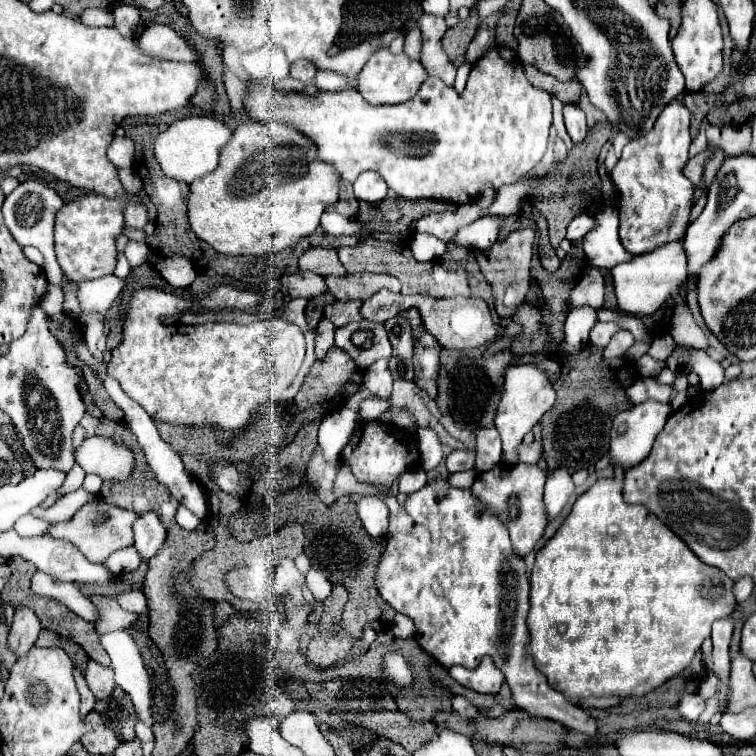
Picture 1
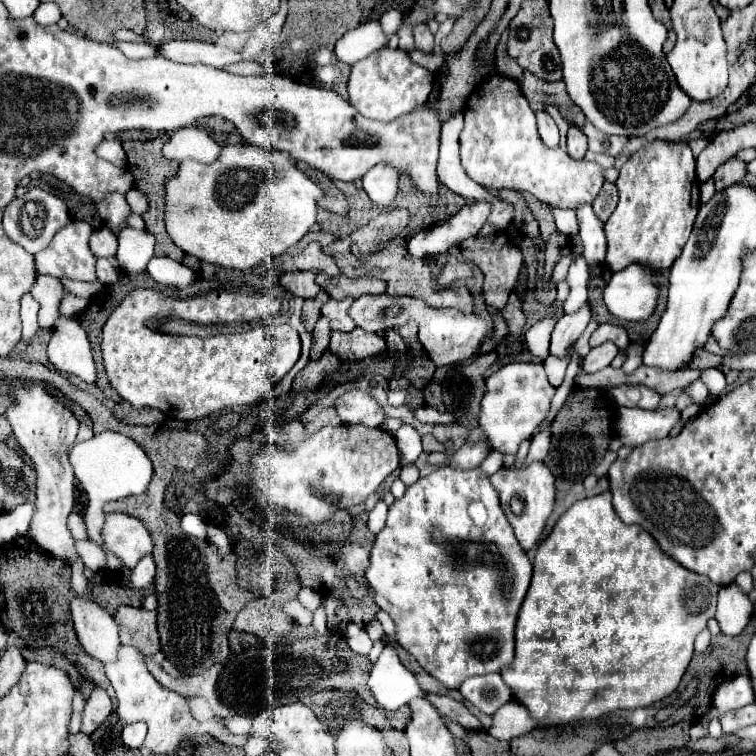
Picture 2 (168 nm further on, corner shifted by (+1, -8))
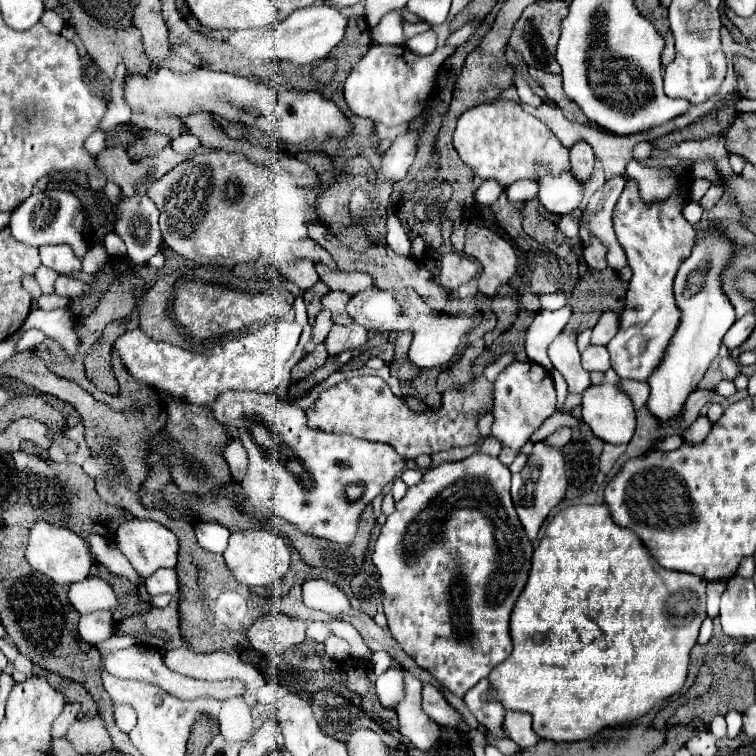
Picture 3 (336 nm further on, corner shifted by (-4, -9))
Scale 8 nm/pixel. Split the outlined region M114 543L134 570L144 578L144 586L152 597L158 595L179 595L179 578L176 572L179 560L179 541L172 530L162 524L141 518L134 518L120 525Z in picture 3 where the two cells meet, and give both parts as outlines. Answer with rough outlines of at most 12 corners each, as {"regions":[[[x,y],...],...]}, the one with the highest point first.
{"regions":[[[134,518],[114,543],[141,578],[175,569],[179,541],[162,524]],[[162,568],[145,578],[152,597],[179,595],[176,569]]]}

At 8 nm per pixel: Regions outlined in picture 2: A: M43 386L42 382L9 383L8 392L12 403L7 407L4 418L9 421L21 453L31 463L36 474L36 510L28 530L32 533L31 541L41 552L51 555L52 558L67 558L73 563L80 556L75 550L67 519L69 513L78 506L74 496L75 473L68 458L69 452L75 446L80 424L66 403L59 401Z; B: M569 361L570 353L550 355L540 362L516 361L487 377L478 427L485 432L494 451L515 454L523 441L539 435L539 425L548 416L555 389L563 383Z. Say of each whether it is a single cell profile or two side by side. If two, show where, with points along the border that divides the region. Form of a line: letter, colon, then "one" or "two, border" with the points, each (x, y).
A: one
B: two, border (542, 361), (541, 363), (548, 380), (556, 387)

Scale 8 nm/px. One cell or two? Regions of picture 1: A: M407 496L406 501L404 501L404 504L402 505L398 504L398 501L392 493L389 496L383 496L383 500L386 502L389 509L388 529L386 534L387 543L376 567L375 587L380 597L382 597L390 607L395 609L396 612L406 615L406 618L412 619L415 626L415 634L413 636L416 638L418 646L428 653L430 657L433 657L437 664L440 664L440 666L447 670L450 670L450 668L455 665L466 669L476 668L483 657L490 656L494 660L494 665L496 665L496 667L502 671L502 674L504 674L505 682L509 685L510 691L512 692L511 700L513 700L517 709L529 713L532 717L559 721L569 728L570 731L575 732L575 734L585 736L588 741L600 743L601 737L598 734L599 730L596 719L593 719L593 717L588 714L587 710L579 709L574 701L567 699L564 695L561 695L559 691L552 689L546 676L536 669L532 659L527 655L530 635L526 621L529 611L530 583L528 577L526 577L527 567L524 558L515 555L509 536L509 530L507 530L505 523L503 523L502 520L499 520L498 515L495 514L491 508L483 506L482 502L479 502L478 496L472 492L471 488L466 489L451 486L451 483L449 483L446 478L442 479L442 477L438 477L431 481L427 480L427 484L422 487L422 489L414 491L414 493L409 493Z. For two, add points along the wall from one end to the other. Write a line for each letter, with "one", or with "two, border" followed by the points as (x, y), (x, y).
A: one

